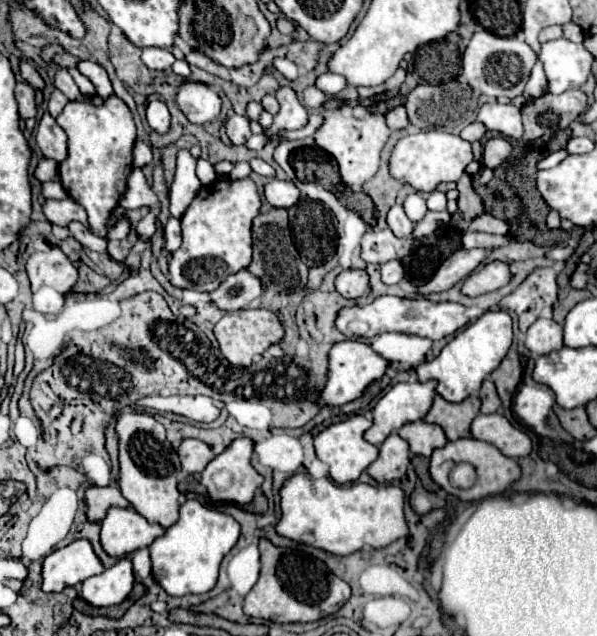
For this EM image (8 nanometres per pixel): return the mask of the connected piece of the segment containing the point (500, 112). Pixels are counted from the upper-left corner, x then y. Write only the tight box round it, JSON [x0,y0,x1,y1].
[477,104,523,140]

